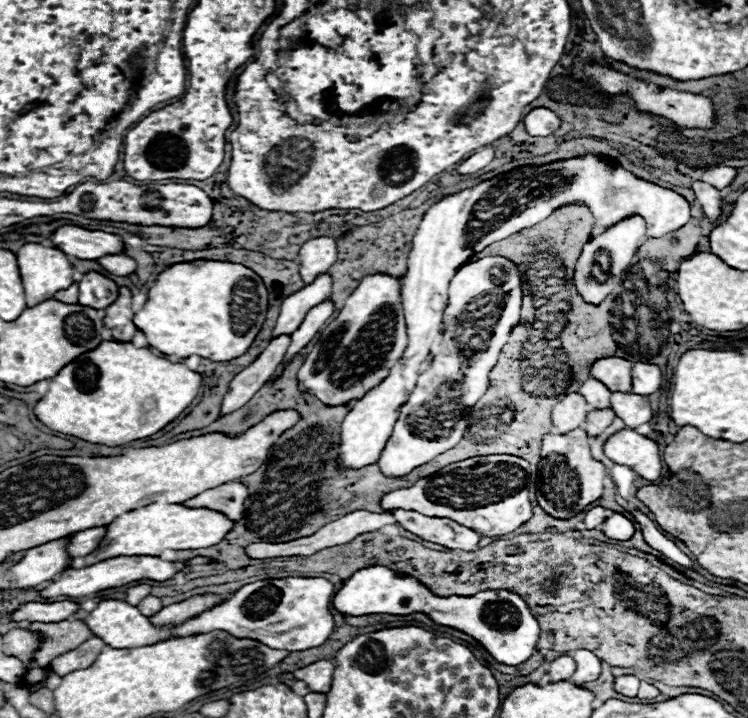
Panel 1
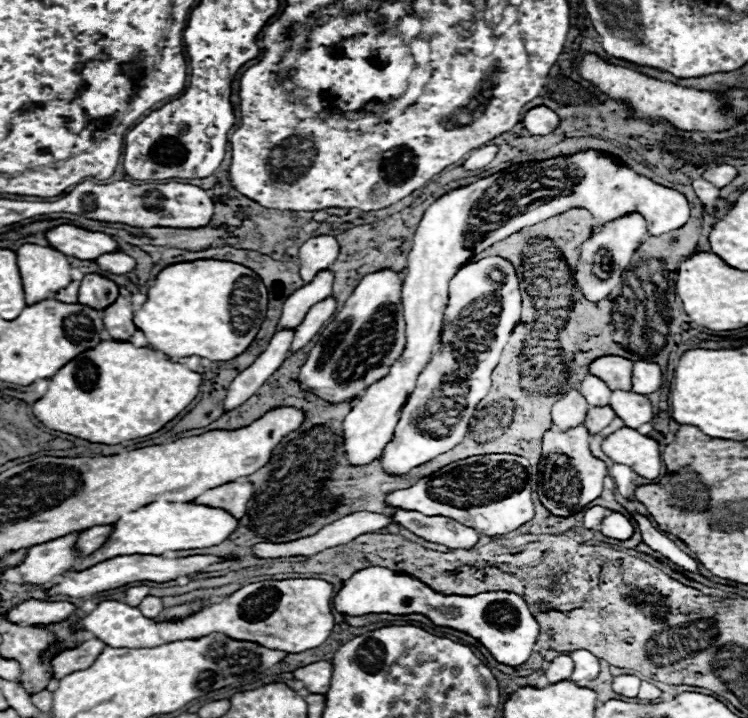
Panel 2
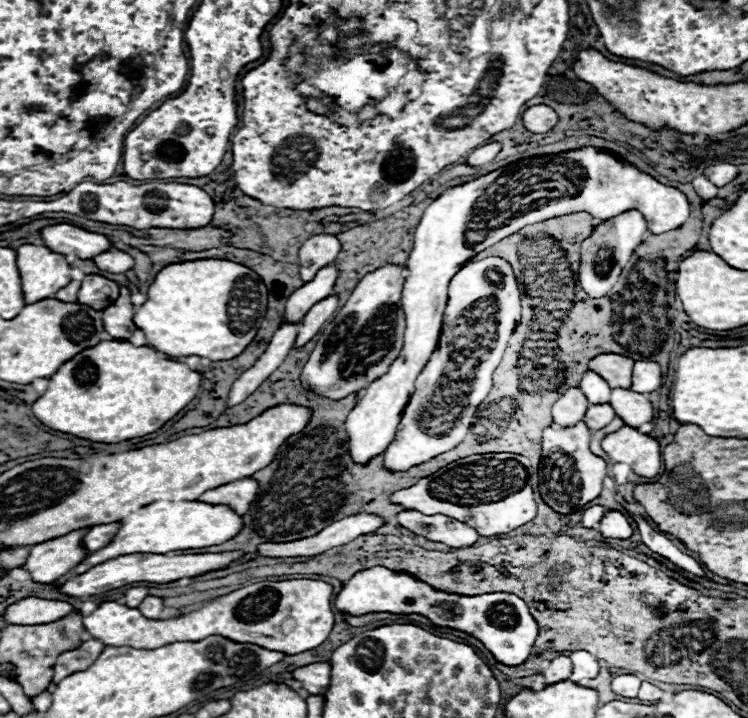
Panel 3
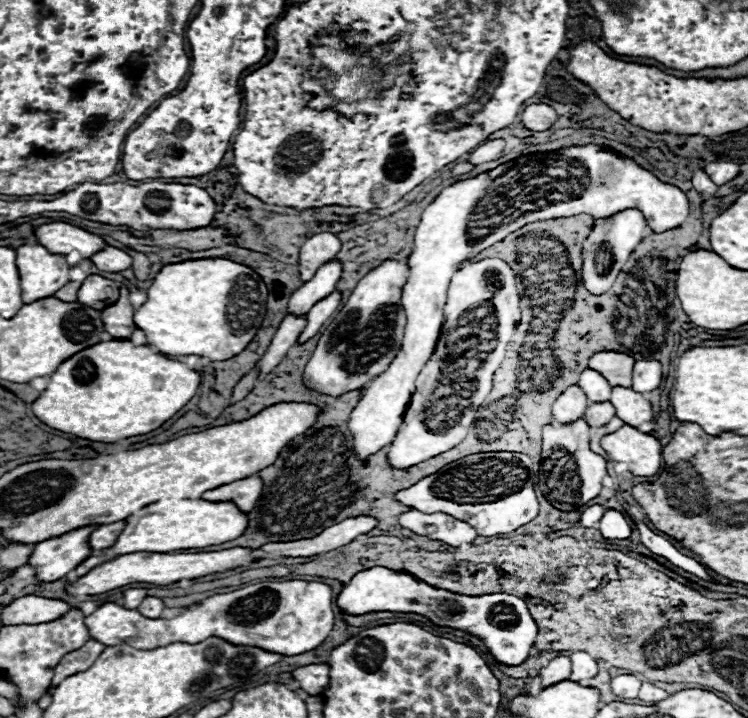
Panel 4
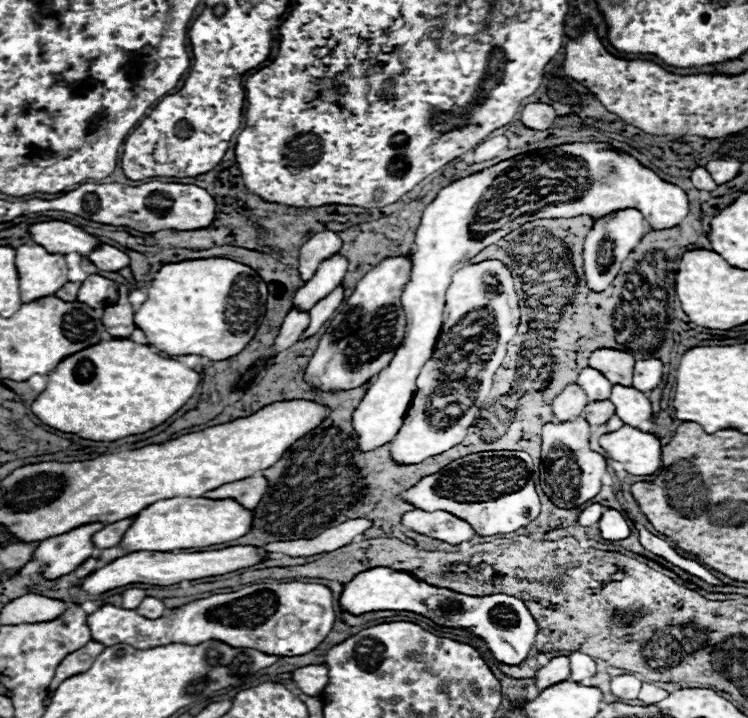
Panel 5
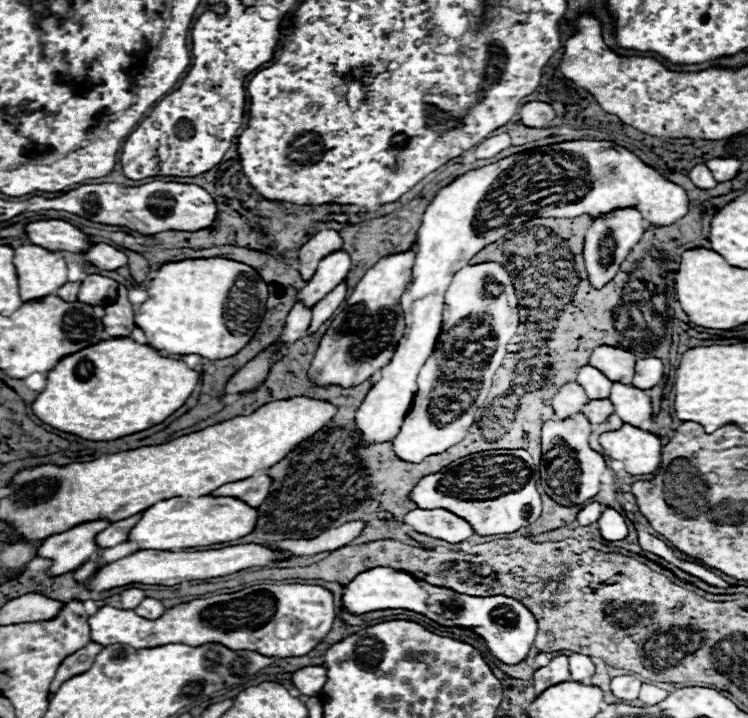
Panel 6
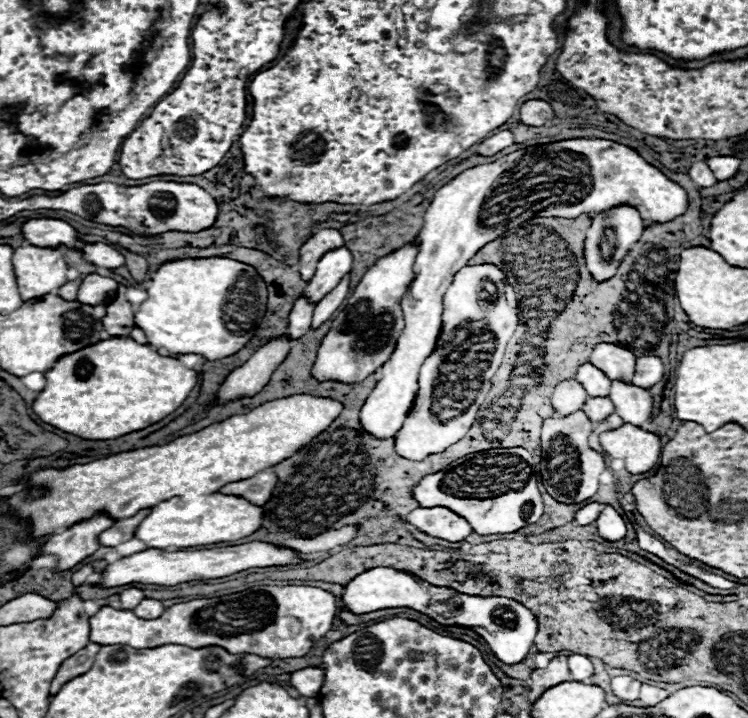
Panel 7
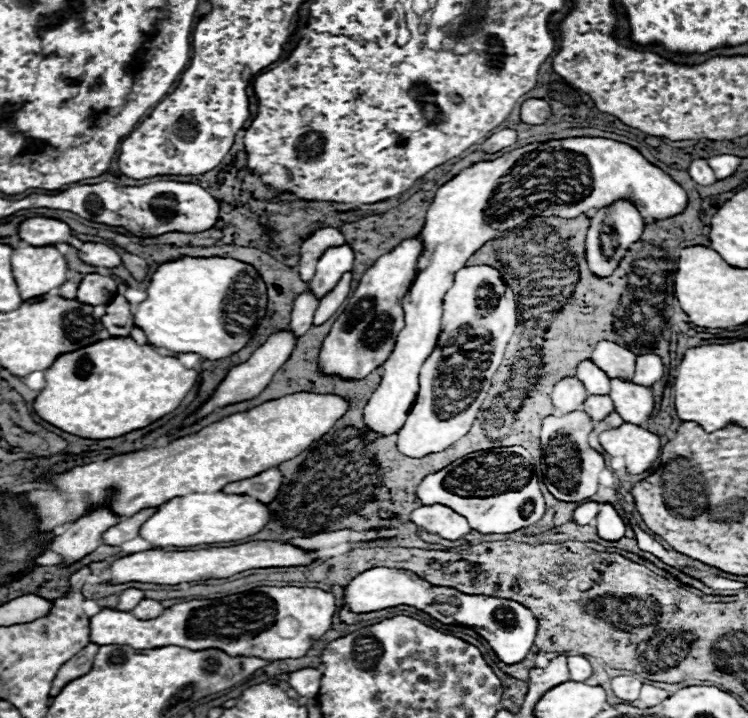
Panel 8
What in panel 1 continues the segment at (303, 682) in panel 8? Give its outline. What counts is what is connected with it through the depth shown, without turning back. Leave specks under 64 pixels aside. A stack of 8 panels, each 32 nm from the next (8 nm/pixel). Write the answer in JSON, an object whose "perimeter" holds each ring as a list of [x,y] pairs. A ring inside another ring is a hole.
{"perimeter":[[[320,660],[316,664],[310,664],[308,668],[300,668],[294,672],[296,680],[304,680],[312,692],[328,692],[332,684],[334,674],[334,662],[332,660]]]}

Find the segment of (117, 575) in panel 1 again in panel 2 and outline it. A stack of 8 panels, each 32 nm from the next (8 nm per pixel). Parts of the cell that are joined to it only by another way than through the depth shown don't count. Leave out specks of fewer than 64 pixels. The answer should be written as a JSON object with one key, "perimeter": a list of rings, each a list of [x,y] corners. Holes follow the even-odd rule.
{"perimeter":[[[144,554],[116,556],[112,560],[104,560],[100,564],[94,564],[82,572],[74,572],[74,570],[64,572],[64,576],[56,584],[52,584],[46,594],[48,596],[64,594],[64,596],[72,596],[72,598],[88,598],[92,594],[98,594],[98,592],[104,592],[110,588],[118,588],[118,586],[124,586],[130,582],[138,582],[138,580],[168,582],[168,580],[174,580],[178,576],[186,576],[186,574],[192,574],[196,570],[204,570],[206,566],[212,566],[218,562],[222,562],[222,560],[216,556],[188,556],[188,558],[174,558],[174,560],[168,560],[162,556],[144,556]]]}

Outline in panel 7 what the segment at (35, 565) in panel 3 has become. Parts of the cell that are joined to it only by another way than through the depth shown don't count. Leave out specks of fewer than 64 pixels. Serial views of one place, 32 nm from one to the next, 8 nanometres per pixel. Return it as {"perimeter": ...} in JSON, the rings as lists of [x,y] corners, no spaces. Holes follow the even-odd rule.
{"perimeter":[[[94,516],[90,520],[82,520],[66,528],[62,534],[52,534],[40,548],[40,554],[56,556],[58,562],[54,566],[54,572],[66,572],[100,548],[98,534],[112,524],[114,520],[108,516]]]}

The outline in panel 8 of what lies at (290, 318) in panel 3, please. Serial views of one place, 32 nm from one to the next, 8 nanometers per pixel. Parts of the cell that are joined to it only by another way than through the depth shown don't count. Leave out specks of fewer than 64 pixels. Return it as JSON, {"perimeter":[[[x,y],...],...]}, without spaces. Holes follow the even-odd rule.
{"perimeter":[[[348,244],[328,248],[316,264],[316,274],[308,282],[308,290],[320,300],[338,284],[344,272],[352,270],[352,262],[354,262],[354,252]]]}

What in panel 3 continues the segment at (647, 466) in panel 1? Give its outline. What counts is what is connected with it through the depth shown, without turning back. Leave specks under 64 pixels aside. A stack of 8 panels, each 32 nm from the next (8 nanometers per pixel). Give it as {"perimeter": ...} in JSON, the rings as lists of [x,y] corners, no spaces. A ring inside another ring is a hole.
{"perimeter":[[[622,426],[602,440],[602,450],[612,462],[628,464],[638,476],[656,478],[662,470],[660,444],[636,428]]]}

